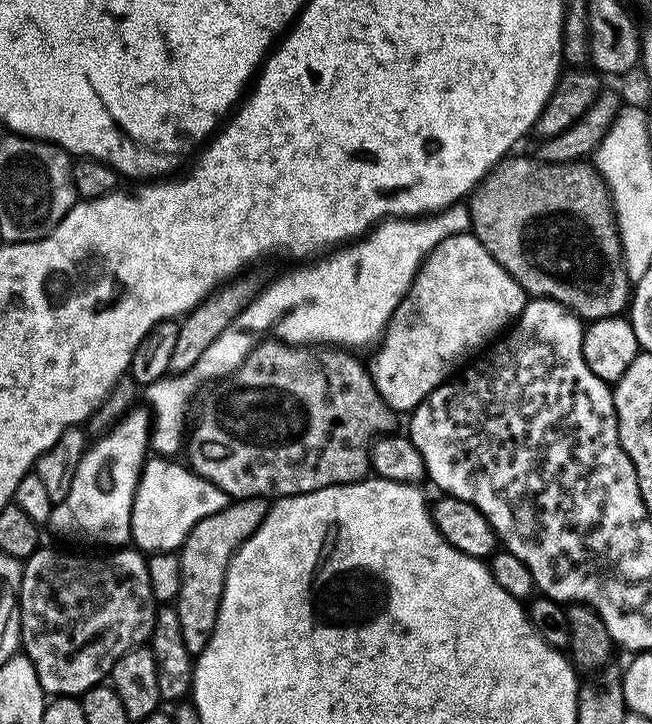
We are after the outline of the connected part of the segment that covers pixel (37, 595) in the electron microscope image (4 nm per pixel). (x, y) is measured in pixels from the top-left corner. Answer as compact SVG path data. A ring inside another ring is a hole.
M41 546L37 548L33 556L23 561L20 573L20 602L18 605L20 613L20 648L23 655L27 656L28 661L34 666L34 670L38 674L38 682L44 693L49 697L83 697L84 693L96 684L105 683L111 677L114 662L118 662L118 658L122 658L122 654L126 654L131 648L141 647L151 637L158 605L154 594L150 590L150 570L148 569L145 553L132 546L121 546L104 555L108 556L75 556L72 552L55 552L52 548Z

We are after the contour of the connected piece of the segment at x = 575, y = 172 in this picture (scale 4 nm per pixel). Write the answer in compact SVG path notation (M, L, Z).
M512 154L501 160L467 197L466 207L471 235L476 236L478 242L482 242L482 246L486 246L486 250L490 250L492 257L512 275L514 282L518 282L518 286L522 286L522 290L529 297L558 302L585 322L621 315L630 304L630 281L628 271L624 268L624 248L620 244L620 228L616 225L616 212L612 209L612 196L608 192L608 184L601 178L595 163L575 160L569 164L551 164L539 158L531 160L528 156L516 155Z

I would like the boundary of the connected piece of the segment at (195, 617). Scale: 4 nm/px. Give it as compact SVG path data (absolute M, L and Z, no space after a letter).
M264 498L229 503L218 514L202 518L202 522L198 522L194 530L190 530L184 545L178 550L182 562L182 590L180 597L174 602L174 607L182 622L182 642L186 642L186 650L193 654L206 650L214 634L232 555L252 537L254 530L258 530L269 507L269 501Z

